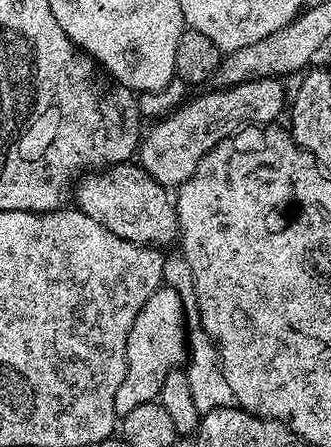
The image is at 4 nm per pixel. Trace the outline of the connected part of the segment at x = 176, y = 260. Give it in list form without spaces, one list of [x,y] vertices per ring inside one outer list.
[[[175,250],[175,252],[164,255],[162,264],[163,283],[181,296],[184,310],[187,314],[188,320],[188,357],[187,357],[187,379],[189,386],[192,389],[193,402],[200,414],[209,411],[215,411],[217,408],[229,407],[234,405],[235,397],[233,390],[226,383],[224,370],[220,366],[220,356],[215,348],[215,343],[211,337],[204,332],[204,328],[200,325],[199,310],[196,308],[196,284],[193,280],[193,270],[189,266],[189,262],[185,260],[182,251]]]

